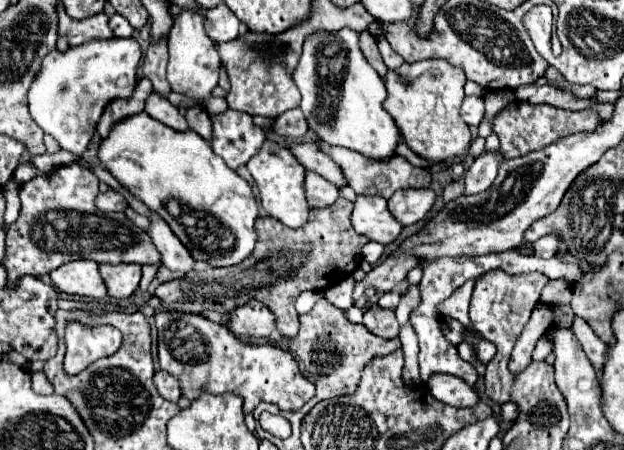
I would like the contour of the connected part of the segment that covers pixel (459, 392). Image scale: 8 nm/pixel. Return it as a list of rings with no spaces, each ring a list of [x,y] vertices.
[[[432,373],[430,379],[426,381],[426,387],[438,401],[454,407],[474,405],[478,401],[478,395],[474,393],[472,387],[468,387],[464,381],[448,373]]]

